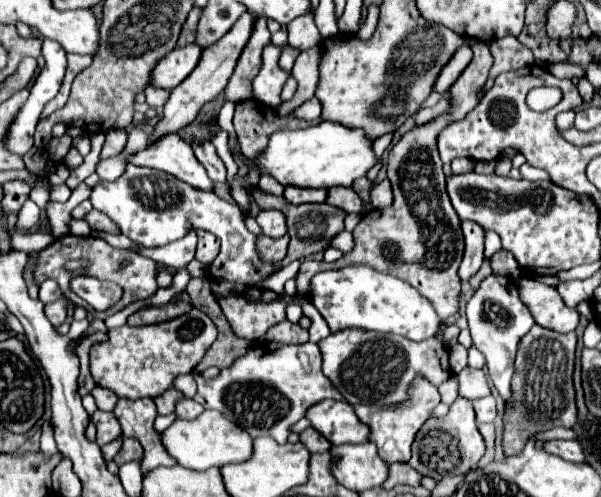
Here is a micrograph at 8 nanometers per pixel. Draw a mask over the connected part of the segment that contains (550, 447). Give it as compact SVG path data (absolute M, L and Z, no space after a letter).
M553 440L545 442L545 452L555 454L567 462L585 462L585 452L577 440Z

